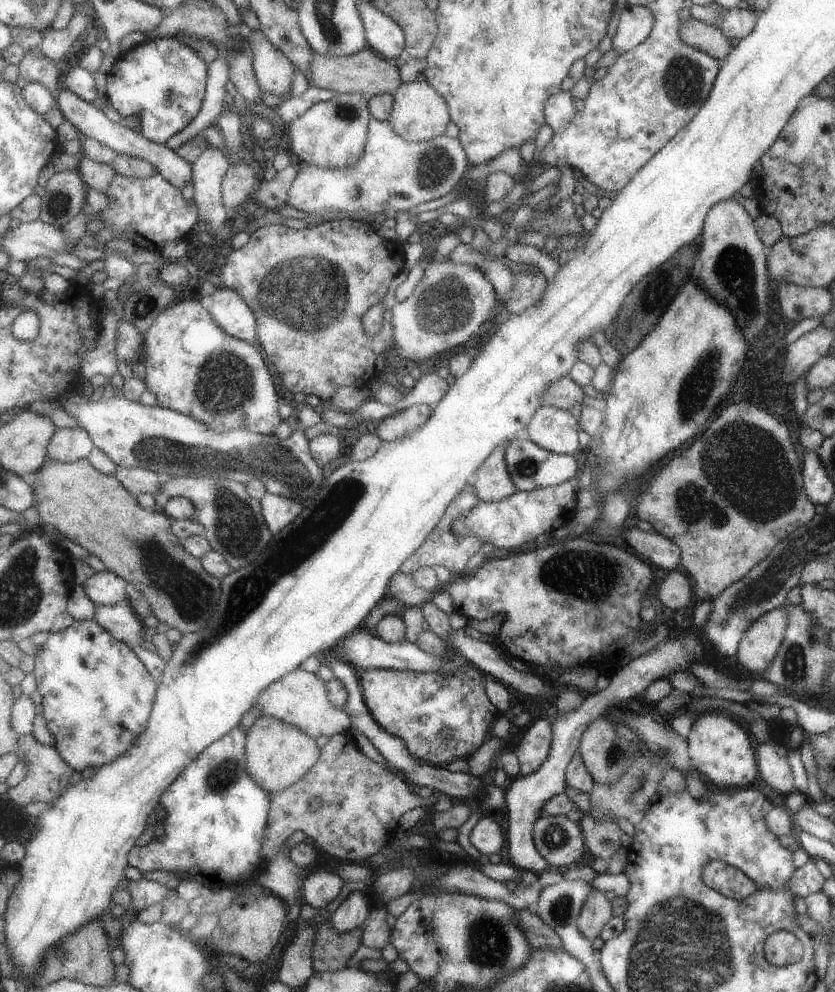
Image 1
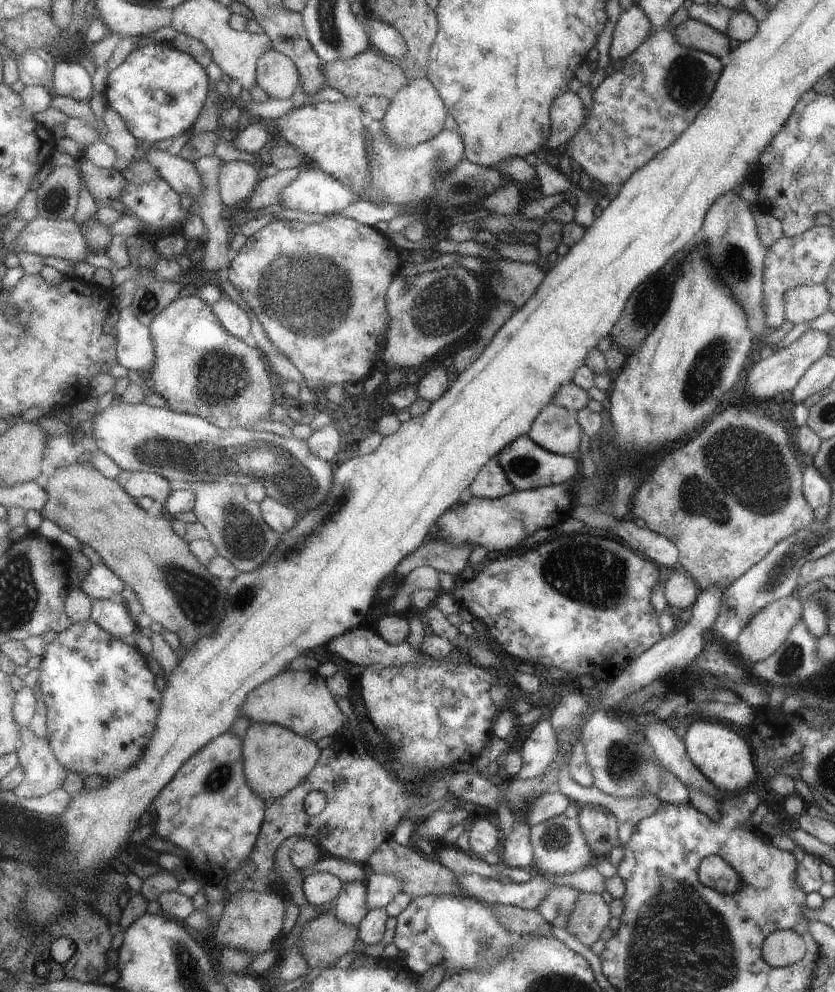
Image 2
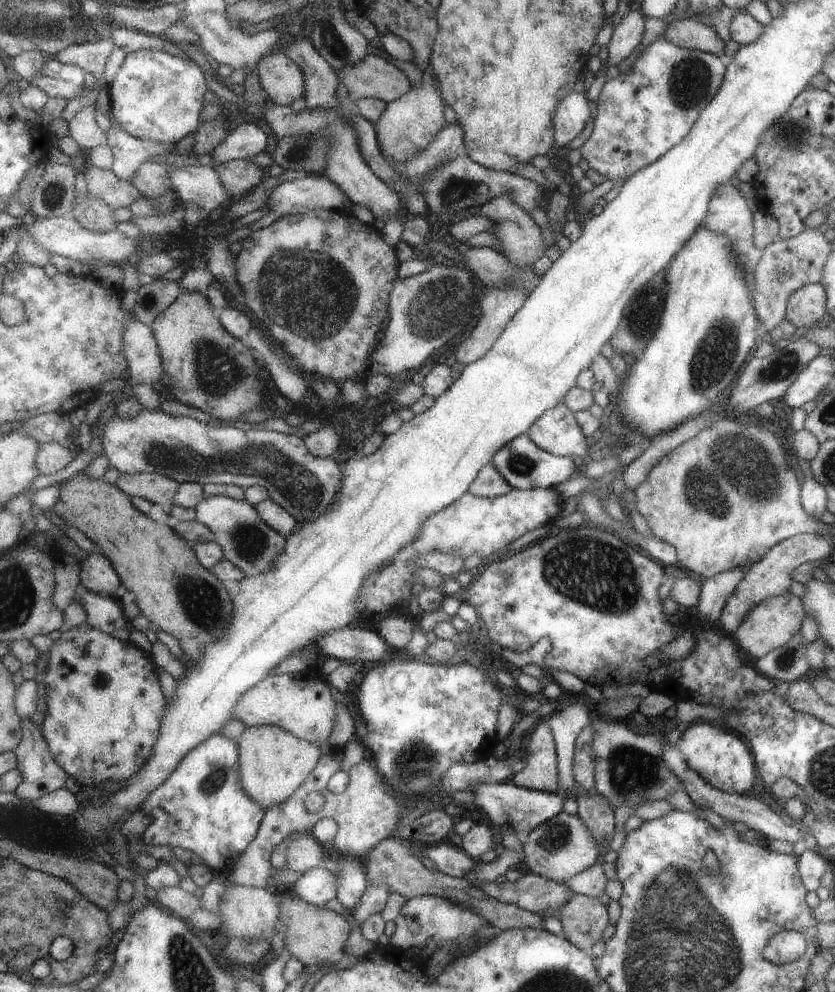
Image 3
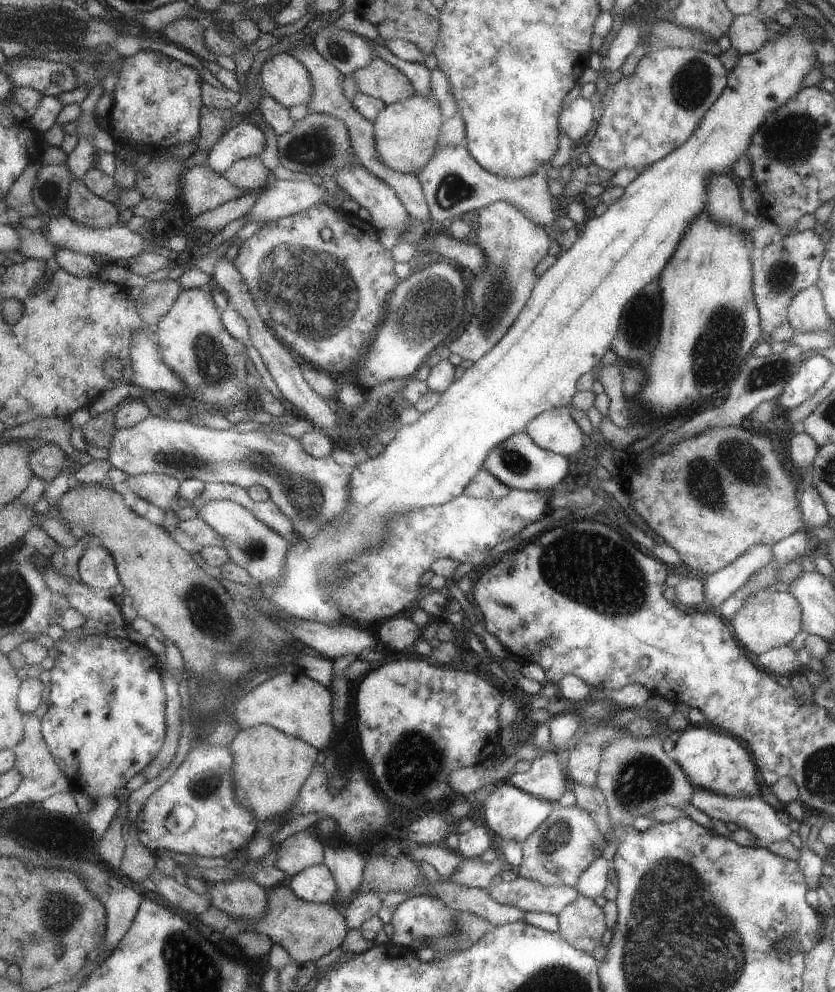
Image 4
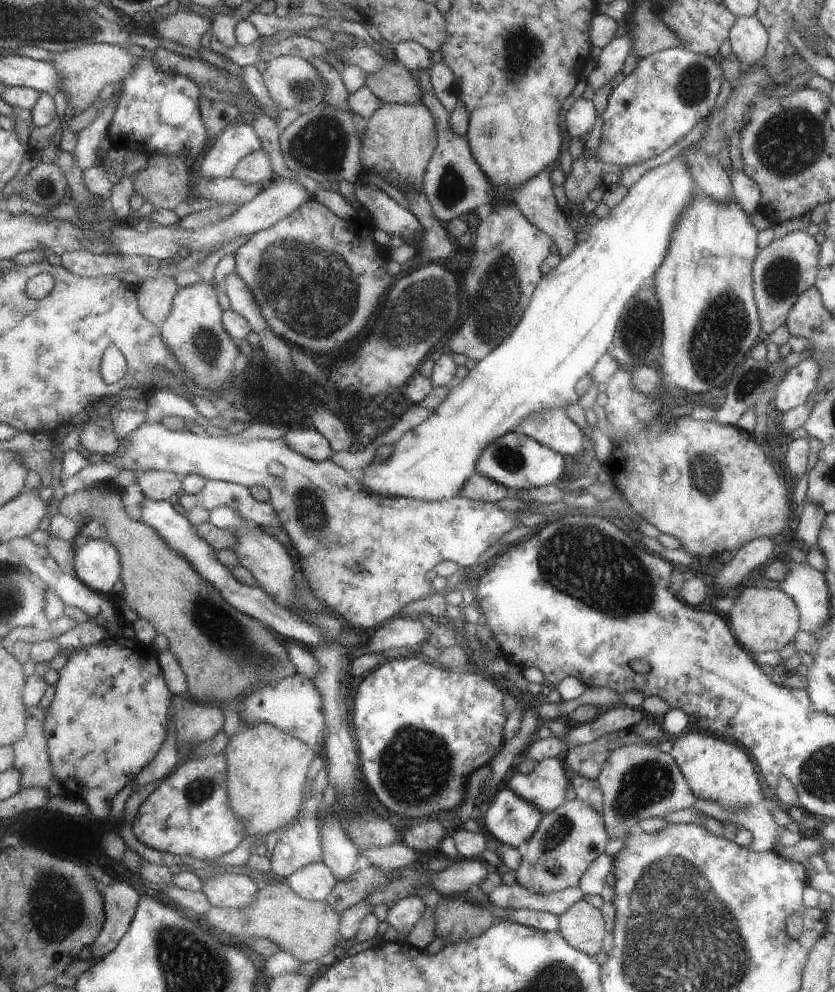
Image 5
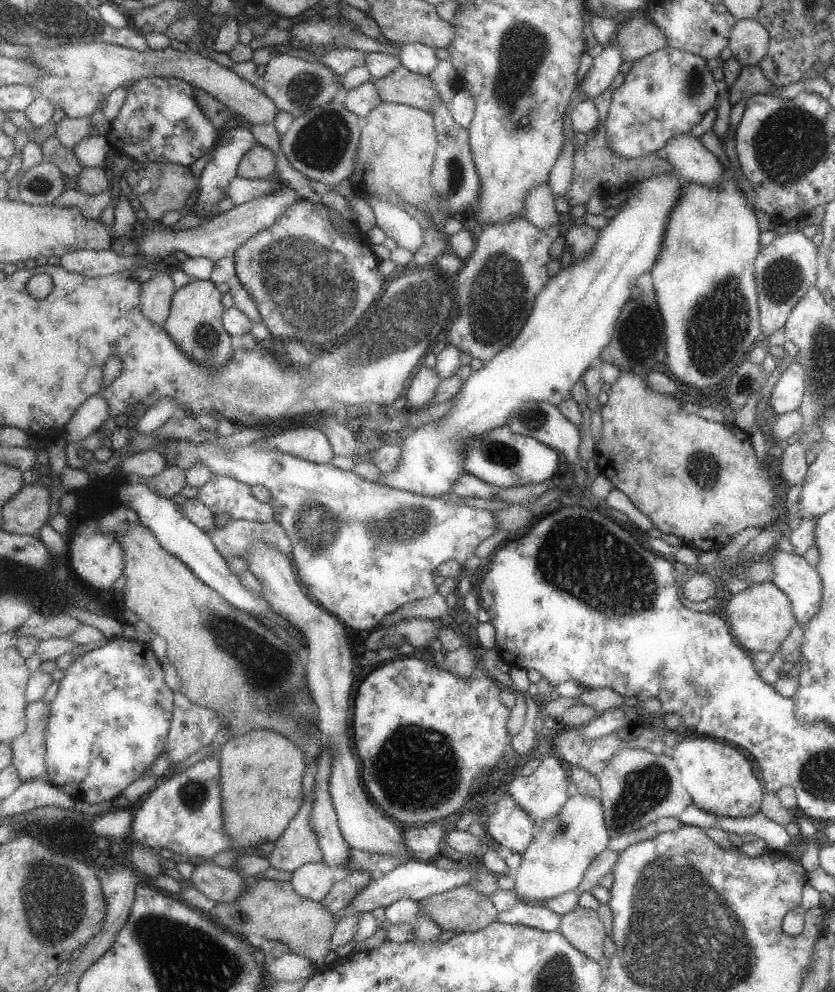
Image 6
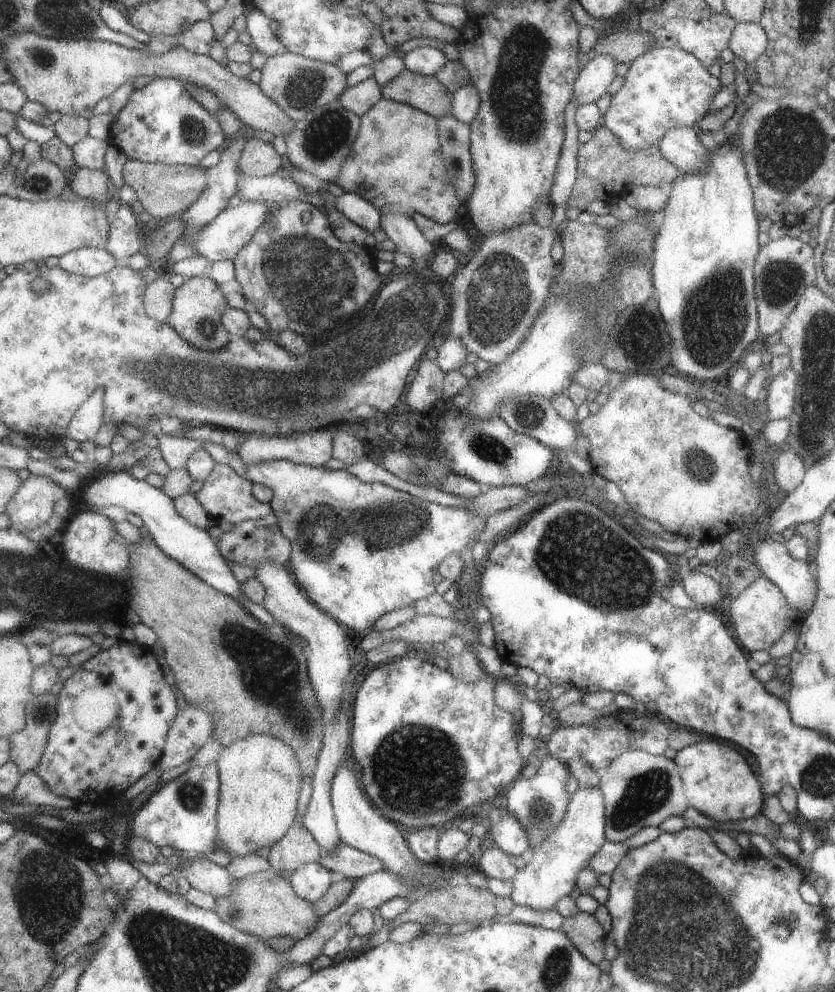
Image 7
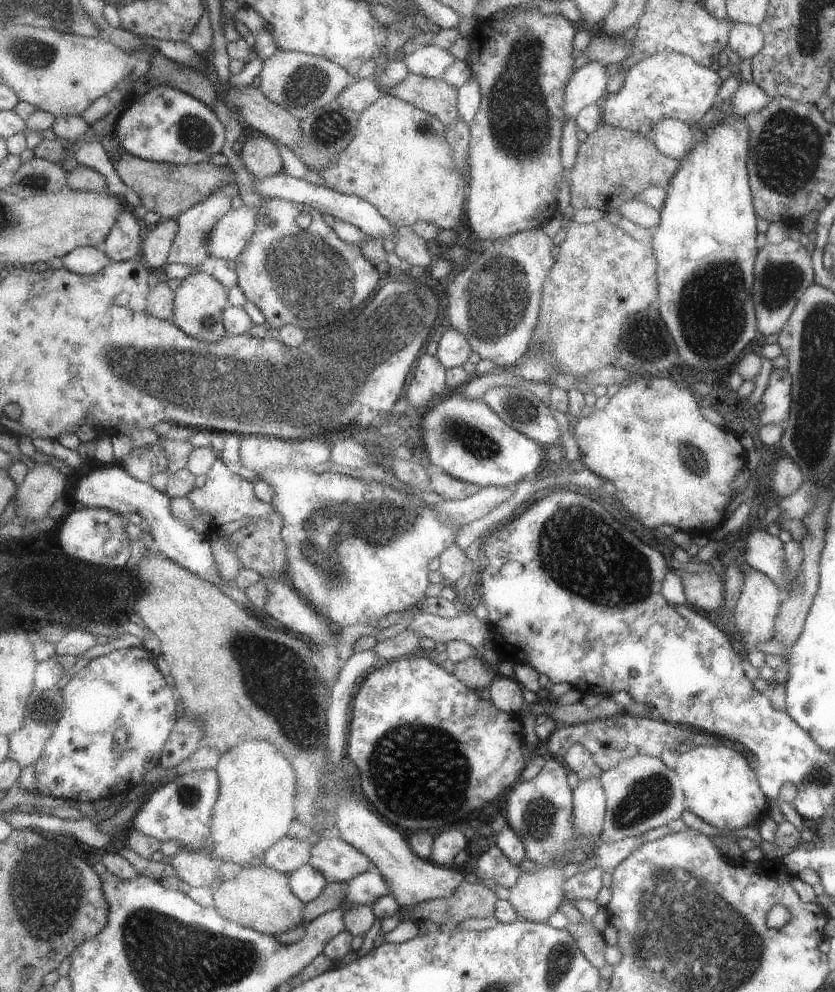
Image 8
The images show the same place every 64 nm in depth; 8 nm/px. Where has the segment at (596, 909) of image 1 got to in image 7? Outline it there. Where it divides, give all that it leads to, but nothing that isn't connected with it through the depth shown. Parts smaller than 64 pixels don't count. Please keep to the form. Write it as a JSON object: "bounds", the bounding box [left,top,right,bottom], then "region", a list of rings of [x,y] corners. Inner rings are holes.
{"bounds":[557,909,607,965],"region":[[[577,909],[575,914],[563,918],[557,930],[565,934],[569,942],[589,962],[597,965],[604,959],[604,942],[607,935],[593,914],[586,914]]]}

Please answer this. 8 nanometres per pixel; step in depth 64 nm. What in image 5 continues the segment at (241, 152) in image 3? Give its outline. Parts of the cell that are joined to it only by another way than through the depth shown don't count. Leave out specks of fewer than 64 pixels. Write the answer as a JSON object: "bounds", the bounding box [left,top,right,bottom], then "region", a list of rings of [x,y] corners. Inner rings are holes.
{"bounds":[200,123,265,182],"region":[[[234,123],[214,140],[209,150],[204,151],[204,161],[200,166],[207,182],[211,182],[211,178],[231,177],[245,156],[263,150],[265,140],[255,131],[249,124]]]}

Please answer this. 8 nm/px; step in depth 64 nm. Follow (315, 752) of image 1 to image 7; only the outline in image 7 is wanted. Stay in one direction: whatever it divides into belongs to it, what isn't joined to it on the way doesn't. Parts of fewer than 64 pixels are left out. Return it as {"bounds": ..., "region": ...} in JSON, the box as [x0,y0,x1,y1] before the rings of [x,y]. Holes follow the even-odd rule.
{"bounds":[218,736,303,859],"region":[[[253,736],[225,747],[219,758],[218,768],[223,786],[218,808],[219,848],[225,850],[230,857],[238,859],[255,852],[263,853],[282,841],[297,817],[297,800],[303,782],[299,760],[293,748],[271,736]]]}

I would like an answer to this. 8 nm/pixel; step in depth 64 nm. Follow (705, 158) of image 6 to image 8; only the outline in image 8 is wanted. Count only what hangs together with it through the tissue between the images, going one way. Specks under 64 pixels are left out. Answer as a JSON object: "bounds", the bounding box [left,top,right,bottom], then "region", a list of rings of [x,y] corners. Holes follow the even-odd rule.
{"bounds":[649,120,695,162],"region":[[[663,120],[651,128],[649,139],[660,154],[681,162],[695,144],[692,128],[679,120]]]}

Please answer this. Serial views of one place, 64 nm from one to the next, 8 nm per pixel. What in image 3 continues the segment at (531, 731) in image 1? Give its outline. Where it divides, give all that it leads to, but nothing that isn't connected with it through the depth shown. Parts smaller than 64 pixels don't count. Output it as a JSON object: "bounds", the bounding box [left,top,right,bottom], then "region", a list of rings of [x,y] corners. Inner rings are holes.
{"bounds":[508,720,557,791],"region":[[[545,720],[535,725],[523,750],[524,768],[511,774],[508,782],[526,790],[557,791],[556,753],[551,730]]]}

